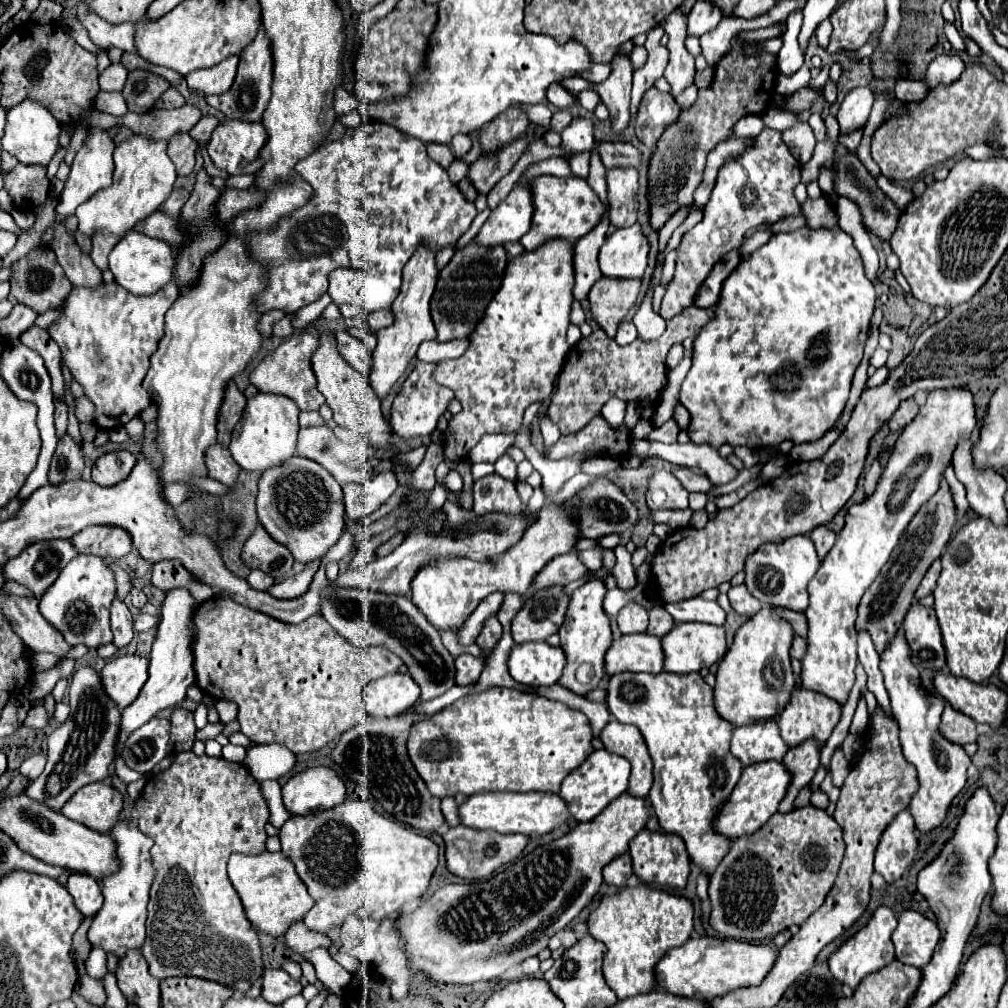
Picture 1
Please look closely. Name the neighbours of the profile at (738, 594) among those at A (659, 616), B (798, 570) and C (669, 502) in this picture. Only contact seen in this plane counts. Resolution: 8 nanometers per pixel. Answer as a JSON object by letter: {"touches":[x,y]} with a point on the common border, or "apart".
{"A":"apart","B":{"touches":[752,594]},"C":"apart"}

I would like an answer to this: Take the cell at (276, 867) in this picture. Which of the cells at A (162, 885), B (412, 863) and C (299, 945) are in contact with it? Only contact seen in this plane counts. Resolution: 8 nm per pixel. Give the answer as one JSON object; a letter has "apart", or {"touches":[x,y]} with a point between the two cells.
{"A":{"touches":[234,887]},"B":{"touches":[300,879]},"C":{"touches":[290,926]}}

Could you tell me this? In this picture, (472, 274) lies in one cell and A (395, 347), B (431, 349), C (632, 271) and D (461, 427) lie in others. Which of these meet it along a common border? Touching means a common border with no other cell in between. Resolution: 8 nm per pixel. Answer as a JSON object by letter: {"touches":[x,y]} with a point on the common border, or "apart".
{"A":{"touches":[429,306]},"B":{"touches":[450,340]},"C":"apart","D":{"touches":[491,299]}}

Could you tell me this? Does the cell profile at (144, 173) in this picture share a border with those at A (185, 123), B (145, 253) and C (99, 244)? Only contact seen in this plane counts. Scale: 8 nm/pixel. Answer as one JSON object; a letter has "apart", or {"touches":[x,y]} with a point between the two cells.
{"A":{"touches":[150,138]},"B":{"touches":[126,232]},"C":{"touches":[105,230]}}

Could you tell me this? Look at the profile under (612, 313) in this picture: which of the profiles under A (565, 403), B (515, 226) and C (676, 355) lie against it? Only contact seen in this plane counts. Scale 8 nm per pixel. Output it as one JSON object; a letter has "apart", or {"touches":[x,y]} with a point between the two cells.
{"A":{"touches":[606,334]},"B":"apart","C":"apart"}

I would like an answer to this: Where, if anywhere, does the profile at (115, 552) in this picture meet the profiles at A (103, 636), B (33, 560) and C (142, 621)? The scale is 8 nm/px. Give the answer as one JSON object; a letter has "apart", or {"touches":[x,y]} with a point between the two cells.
{"A":{"touches":[94,555]},"B":{"touches":[75,546]},"C":"apart"}

